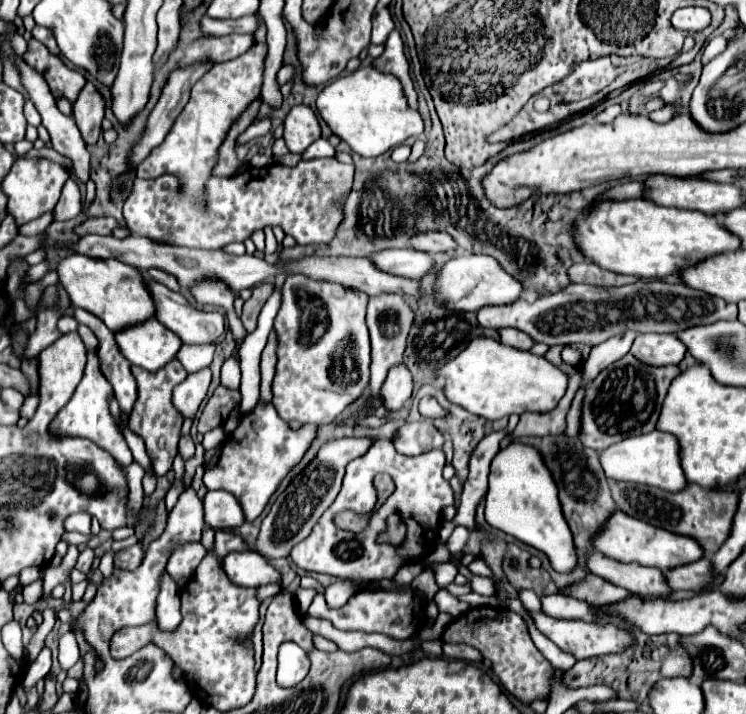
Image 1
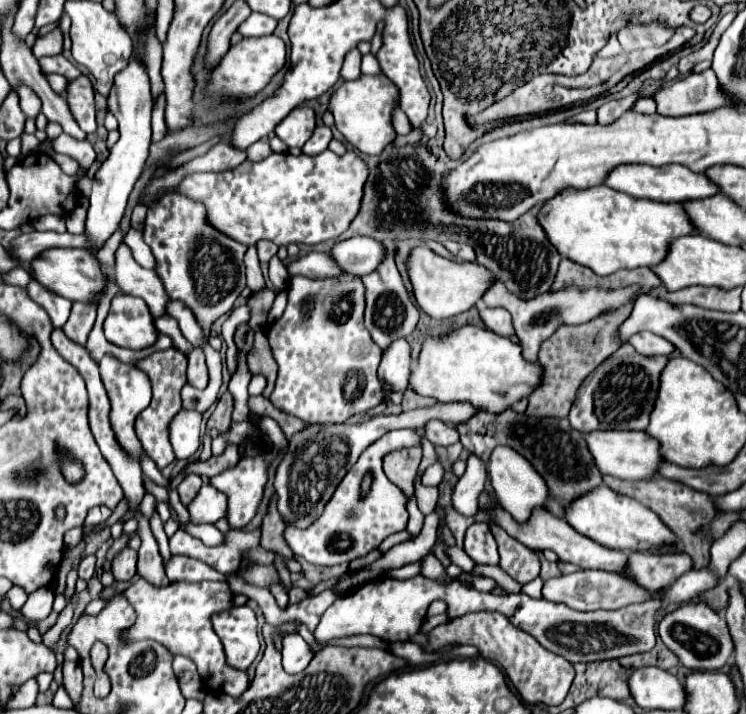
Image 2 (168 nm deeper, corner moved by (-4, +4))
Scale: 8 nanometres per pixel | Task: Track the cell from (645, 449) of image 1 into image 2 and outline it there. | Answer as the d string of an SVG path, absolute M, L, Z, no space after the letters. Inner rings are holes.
M594 430L592 434L584 434L586 446L592 452L596 468L602 474L610 474L622 480L644 480L656 474L662 456L658 452L658 442L650 438L646 432L624 432L624 430Z

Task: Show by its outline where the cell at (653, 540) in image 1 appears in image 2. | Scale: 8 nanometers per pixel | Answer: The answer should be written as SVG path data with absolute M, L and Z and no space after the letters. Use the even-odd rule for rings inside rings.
M600 484L596 490L590 490L588 494L582 494L578 502L572 502L572 506L568 504L564 520L580 534L614 550L648 552L662 544L678 544L676 536L668 530L668 526L664 526L664 522L660 522L660 518L656 518L656 514L652 514L652 510L632 498L616 494L604 484Z

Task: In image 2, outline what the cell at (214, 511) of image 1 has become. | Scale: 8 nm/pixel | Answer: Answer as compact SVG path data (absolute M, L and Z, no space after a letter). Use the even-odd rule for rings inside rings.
M202 486L196 498L186 506L190 512L190 522L194 524L214 524L226 516L226 496L216 488Z

